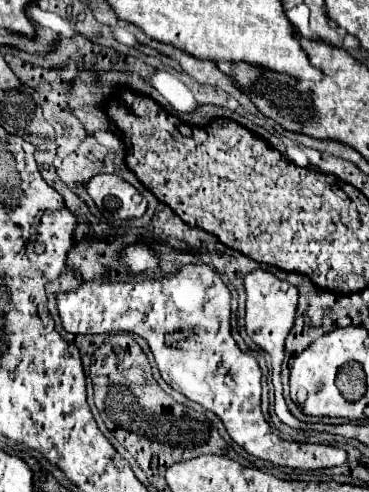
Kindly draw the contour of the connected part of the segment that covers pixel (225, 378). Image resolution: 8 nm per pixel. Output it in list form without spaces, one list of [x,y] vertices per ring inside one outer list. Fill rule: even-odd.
[[[204,262],[184,264],[172,276],[164,276],[160,280],[82,282],[76,290],[56,296],[60,322],[66,332],[132,332],[142,336],[154,355],[164,382],[182,392],[188,400],[214,412],[222,420],[228,436],[248,454],[298,470],[318,470],[344,464],[346,452],[342,448],[284,442],[272,434],[260,412],[262,386],[258,362],[256,358],[244,354],[230,334],[230,300],[232,296],[226,282],[220,282],[220,274]],[[218,332],[220,336],[216,336],[214,342],[204,340],[204,334]],[[181,344],[190,346],[190,350],[181,350]]]

